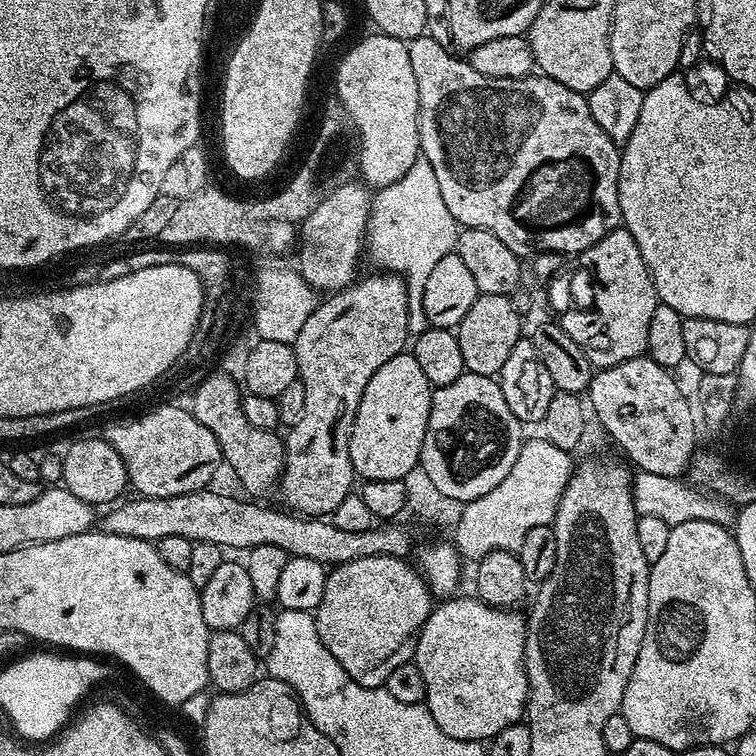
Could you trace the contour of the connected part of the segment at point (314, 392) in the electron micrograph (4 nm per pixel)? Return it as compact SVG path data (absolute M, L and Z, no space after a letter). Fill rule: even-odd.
M396 274L380 275L382 276L368 276L365 280L363 278L357 279L355 282L349 284L347 288L342 288L338 292L325 295L319 301L313 313L310 314L310 318L303 323L302 330L299 331L297 340L294 343L298 378L302 382L302 386L306 386L306 410L302 414L302 419L298 421L298 426L287 429L286 439L284 440L284 471L278 485L278 493L280 492L281 498L284 499L283 507L291 510L293 513L302 516L328 518L331 517L334 510L338 510L338 506L342 503L342 498L353 495L354 484L352 488L352 480L354 481L354 473L352 463L350 462L350 434L354 426L358 402L362 402L362 390L366 390L366 382L370 382L370 378L374 378L375 372L384 363L390 362L390 358L394 358L399 352L405 351L406 345L409 343L410 335L407 328L407 286L405 281Z

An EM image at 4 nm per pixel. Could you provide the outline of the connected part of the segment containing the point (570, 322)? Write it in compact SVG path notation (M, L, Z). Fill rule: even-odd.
M621 226L594 242L594 246L582 253L582 260L592 271L592 280L596 283L596 313L593 316L583 316L579 310L565 312L558 320L560 328L566 330L566 334L570 334L574 342L578 342L578 346L582 346L586 358L596 370L618 366L622 362L634 359L635 356L645 355L648 350L646 333L650 331L650 318L654 315L658 297L652 275L648 273L648 267L642 258L642 250L638 250L638 242L634 242L628 229Z

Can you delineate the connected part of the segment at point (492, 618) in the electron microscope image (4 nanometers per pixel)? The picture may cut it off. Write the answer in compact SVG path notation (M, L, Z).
M460 594L433 607L416 643L414 663L426 681L426 710L440 729L458 742L488 742L526 716L528 675L524 669L524 647L528 621L523 611L495 608L469 596Z

